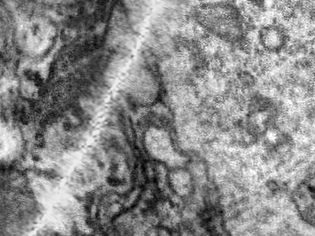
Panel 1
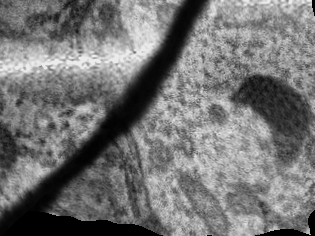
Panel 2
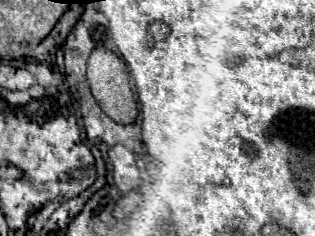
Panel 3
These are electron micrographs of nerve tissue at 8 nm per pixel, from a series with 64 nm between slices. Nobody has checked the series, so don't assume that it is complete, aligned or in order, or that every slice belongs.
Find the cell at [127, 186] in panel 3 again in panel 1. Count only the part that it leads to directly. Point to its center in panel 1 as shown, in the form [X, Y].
[158, 144]

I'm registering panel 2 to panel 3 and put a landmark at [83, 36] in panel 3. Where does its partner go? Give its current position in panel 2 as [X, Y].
[91, 15]

